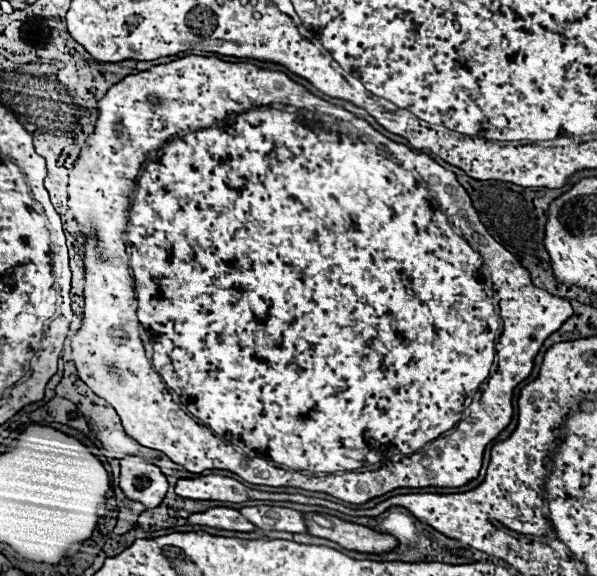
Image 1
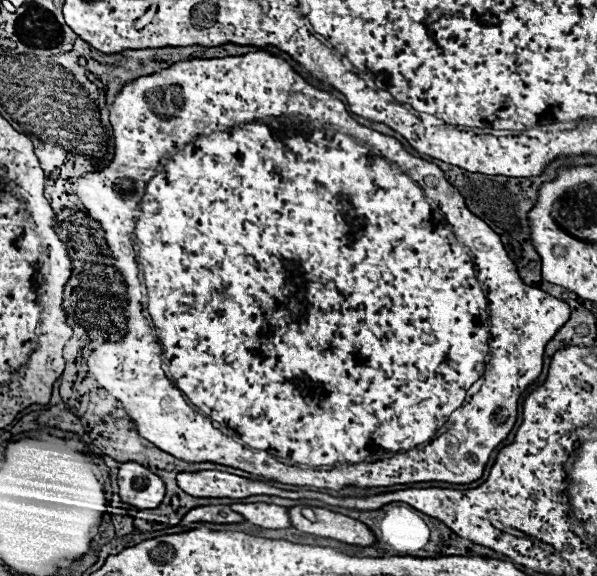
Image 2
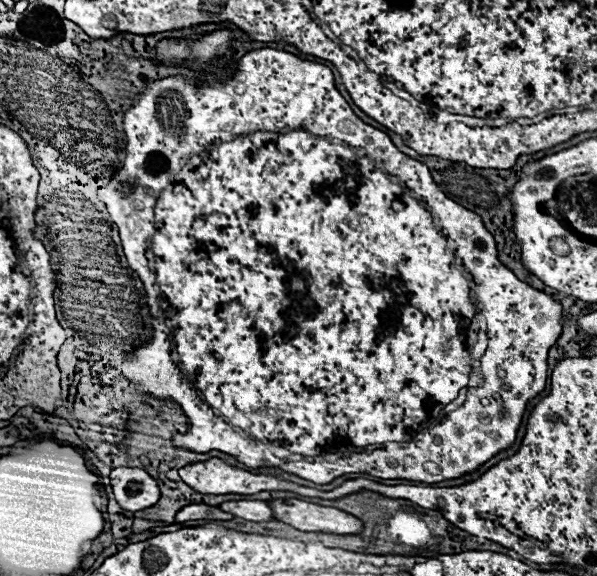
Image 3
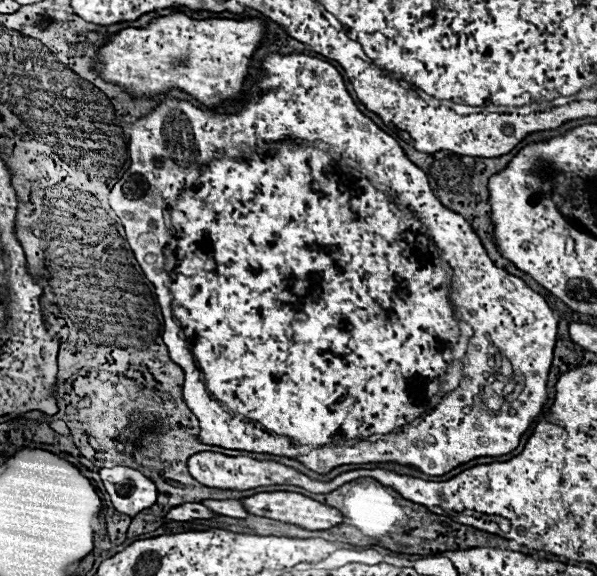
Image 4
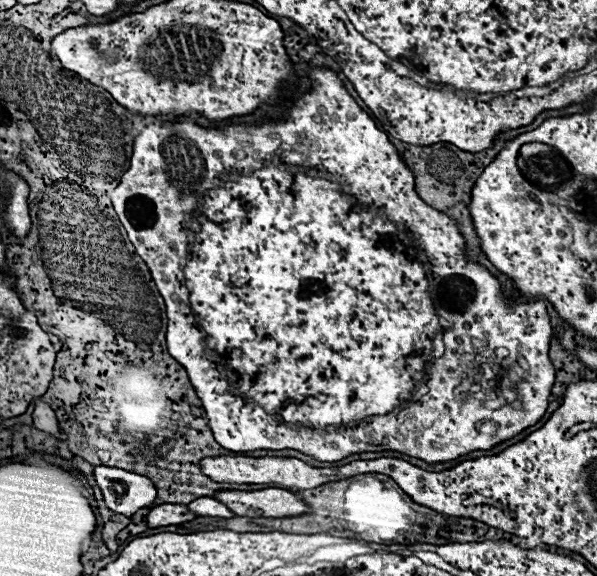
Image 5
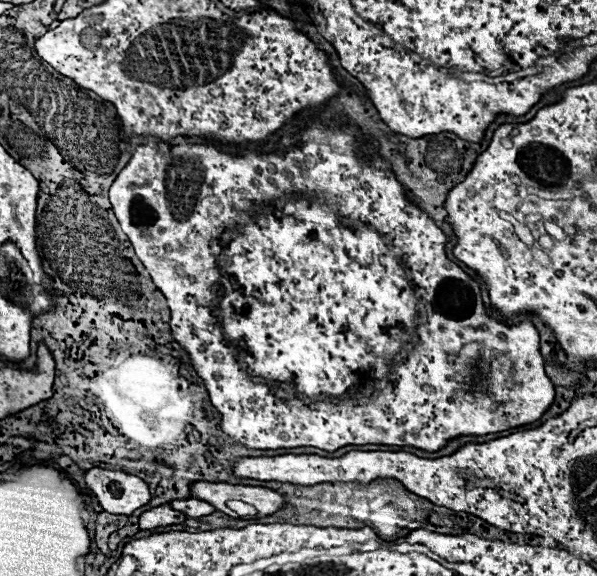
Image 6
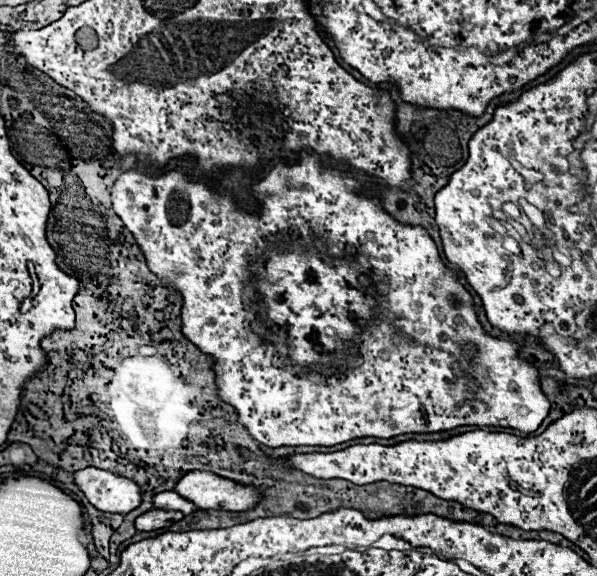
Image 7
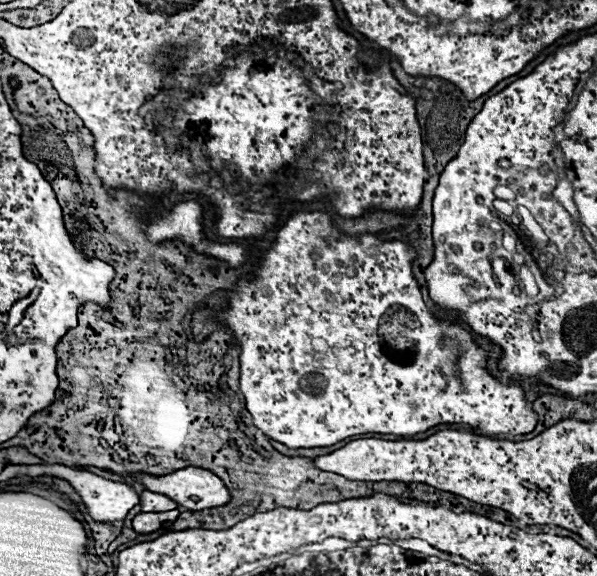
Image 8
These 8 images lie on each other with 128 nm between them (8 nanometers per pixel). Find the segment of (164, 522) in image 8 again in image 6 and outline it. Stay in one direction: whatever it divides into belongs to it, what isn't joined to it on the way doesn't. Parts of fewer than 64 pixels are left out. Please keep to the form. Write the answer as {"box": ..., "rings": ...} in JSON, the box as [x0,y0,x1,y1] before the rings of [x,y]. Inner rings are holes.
{"box":[140,504,186,530],"rings":[[[162,504],[162,506],[156,506],[156,508],[152,508],[152,510],[148,510],[140,516],[140,528],[152,530],[152,528],[158,528],[158,526],[182,524],[184,520],[186,520],[186,514],[176,512],[170,504]]]}

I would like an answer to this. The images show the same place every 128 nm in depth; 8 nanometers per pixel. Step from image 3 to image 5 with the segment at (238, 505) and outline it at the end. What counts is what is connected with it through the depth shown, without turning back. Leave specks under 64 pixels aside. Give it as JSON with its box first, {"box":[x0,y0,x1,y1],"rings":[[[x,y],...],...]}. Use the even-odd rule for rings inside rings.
{"box":[188,496,234,518],"rings":[[[210,496],[196,498],[194,502],[188,504],[188,508],[192,512],[196,512],[198,516],[216,516],[216,518],[232,518],[234,516],[234,512],[230,512],[226,504],[218,502],[216,498],[210,498]]]}

